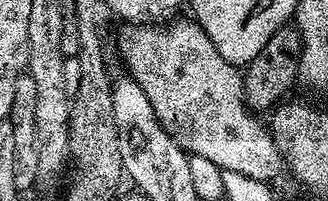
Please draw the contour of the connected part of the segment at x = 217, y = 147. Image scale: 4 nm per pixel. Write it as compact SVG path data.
M176 19L161 22L159 25L128 25L124 32L120 35L120 55L124 58L124 63L128 66L127 74L134 80L138 81L138 85L142 85L142 89L146 93L146 97L150 97L150 105L154 105L154 113L158 117L158 121L168 134L188 152L189 156L204 157L212 161L214 165L225 171L238 171L243 175L249 175L252 179L263 179L265 181L273 181L280 175L280 170L285 170L286 164L284 157L280 153L279 147L276 146L276 140L272 138L271 130L267 126L264 127L259 123L257 116L250 110L244 98L244 77L241 68L236 68L229 56L223 55L220 48L214 45L214 41L210 41L210 37L202 30L199 23L188 19Z

